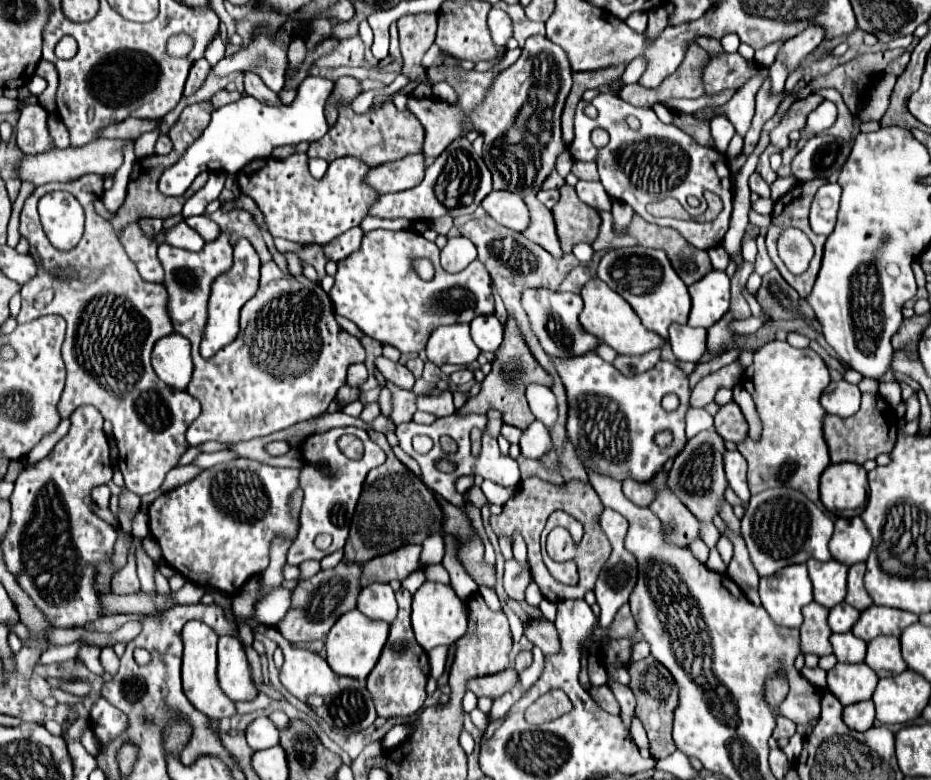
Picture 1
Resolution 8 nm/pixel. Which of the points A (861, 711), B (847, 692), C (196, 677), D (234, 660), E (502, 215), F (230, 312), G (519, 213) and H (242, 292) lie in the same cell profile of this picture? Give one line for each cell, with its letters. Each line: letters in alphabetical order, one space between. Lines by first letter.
A
B
C
D
E G
F H

